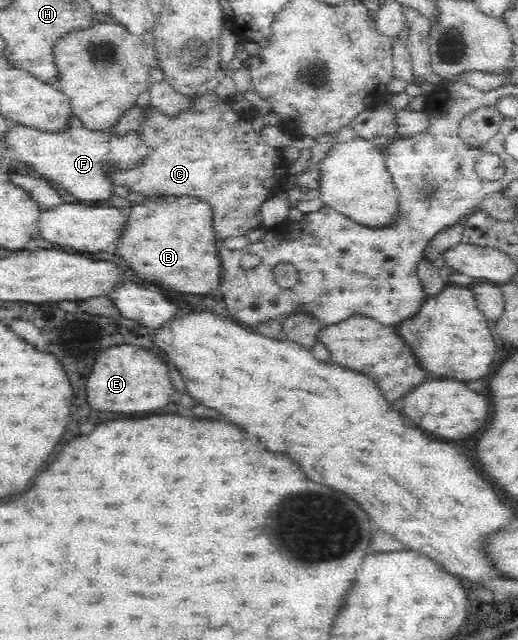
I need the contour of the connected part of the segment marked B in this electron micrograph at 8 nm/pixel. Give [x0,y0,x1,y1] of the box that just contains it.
[116,196,223,296]

